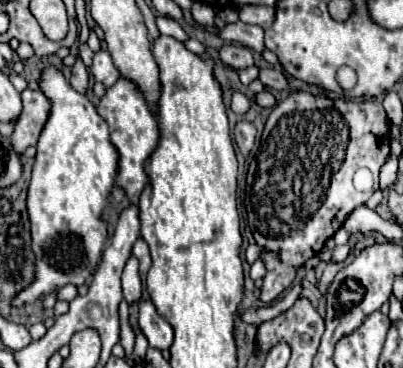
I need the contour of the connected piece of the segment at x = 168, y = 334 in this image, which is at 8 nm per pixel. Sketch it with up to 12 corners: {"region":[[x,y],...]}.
{"region":[[151,300],[139,304],[139,328],[151,348],[167,350],[173,328]]}

